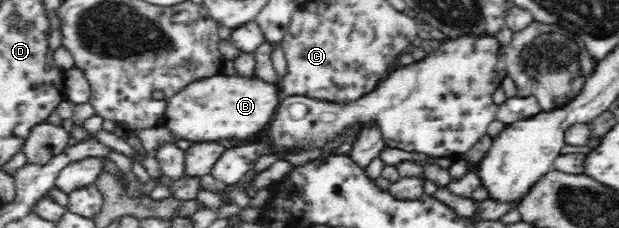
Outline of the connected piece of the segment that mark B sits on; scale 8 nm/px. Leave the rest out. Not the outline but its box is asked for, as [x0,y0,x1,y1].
[163,73,277,142]

